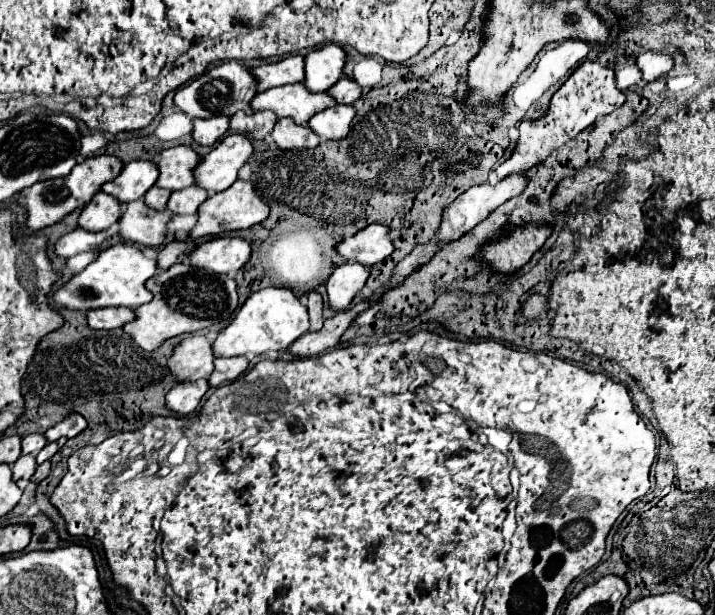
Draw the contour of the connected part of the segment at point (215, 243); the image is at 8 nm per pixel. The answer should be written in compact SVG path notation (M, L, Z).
M213 238L195 248L189 256L197 268L211 270L215 274L237 274L251 256L251 244L243 238Z

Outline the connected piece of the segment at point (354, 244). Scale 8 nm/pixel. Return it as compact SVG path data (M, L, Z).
M371 224L355 236L343 240L337 246L337 252L349 262L361 262L363 266L373 266L383 262L393 254L393 242L389 238L389 228L383 224Z

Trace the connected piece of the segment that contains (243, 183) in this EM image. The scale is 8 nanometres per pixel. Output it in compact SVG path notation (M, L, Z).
M235 180L233 186L227 190L209 196L201 206L199 206L199 220L195 228L191 230L191 238L199 240L203 236L217 236L221 232L231 232L231 230L245 230L255 224L261 224L269 216L269 206L257 196L253 182L249 180Z

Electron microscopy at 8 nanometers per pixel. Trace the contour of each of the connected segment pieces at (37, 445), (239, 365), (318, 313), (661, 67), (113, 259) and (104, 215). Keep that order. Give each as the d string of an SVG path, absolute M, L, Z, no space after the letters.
M29 434L21 442L21 452L23 454L37 454L45 444L47 444L47 440L43 434Z
M235 356L235 358L215 358L215 370L209 376L209 386L217 388L225 382L237 380L249 366L247 356Z
M309 292L309 302L307 302L307 308L309 308L309 318L311 318L311 332L317 332L321 330L323 326L323 296L319 292Z
M645 52L645 54L637 56L637 66L643 72L643 80L653 82L673 68L673 58L667 56L667 54Z
M119 242L99 252L97 260L91 262L77 276L73 276L61 290L57 290L53 300L61 308L69 308L69 310L93 310L93 308L105 308L105 306L137 308L151 302L153 294L145 288L145 282L155 274L157 274L157 260L147 258L133 244Z
M97 192L93 200L83 208L79 216L79 228L101 232L113 226L121 218L121 204L117 204L117 198L105 192Z

